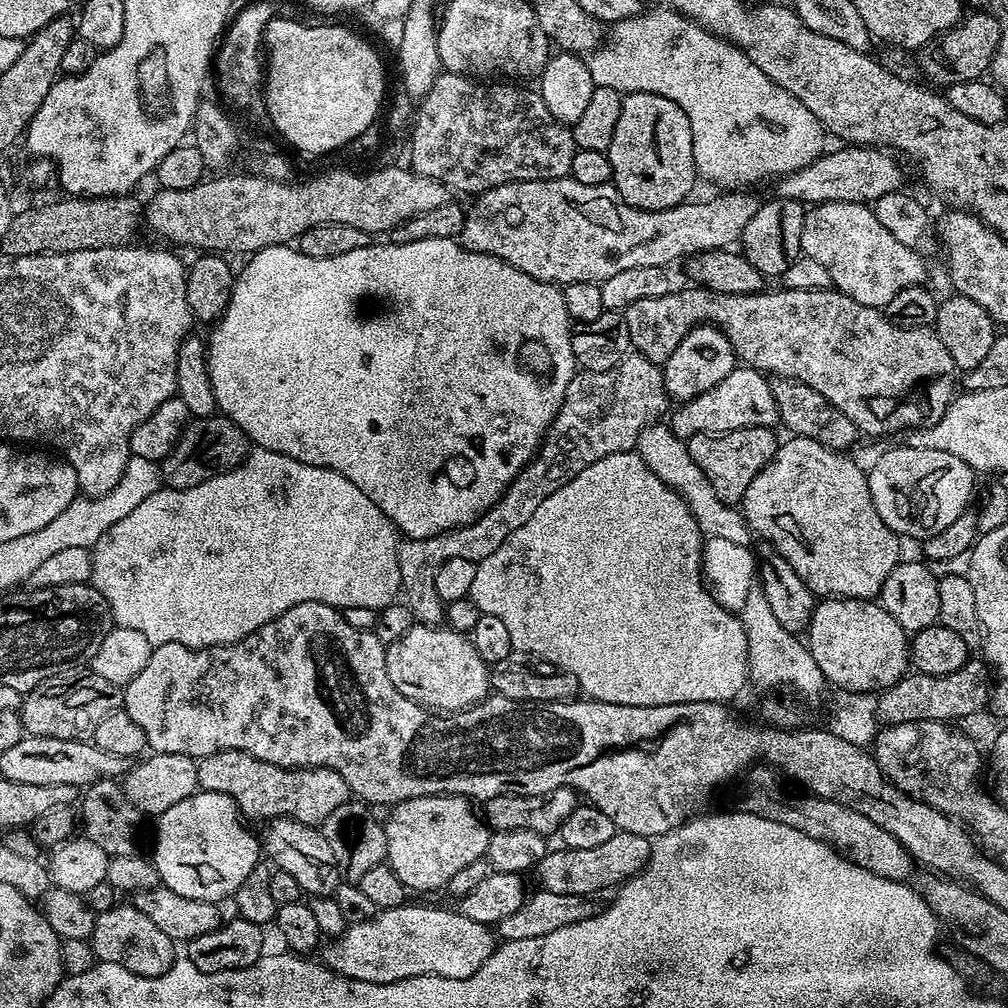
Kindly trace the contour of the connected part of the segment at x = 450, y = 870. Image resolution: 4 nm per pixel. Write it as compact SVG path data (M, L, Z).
M423 796L410 798L395 805L384 824L384 833L388 843L388 859L386 863L402 878L405 889L416 892L432 892L435 888L447 889L450 878L462 870L462 866L470 866L470 862L481 859L488 851L490 829L482 819L481 813L474 809L473 801L467 796Z

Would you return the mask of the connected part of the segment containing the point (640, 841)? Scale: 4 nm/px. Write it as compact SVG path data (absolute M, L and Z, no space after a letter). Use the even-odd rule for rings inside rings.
M619 830L614 834L614 838L609 838L604 845L591 848L591 850L574 850L563 846L557 849L557 852L555 850L545 852L534 869L535 875L540 875L539 887L543 891L554 894L589 898L595 897L597 895L595 892L600 892L603 888L615 889L631 880L637 872L648 865L652 855L649 837Z

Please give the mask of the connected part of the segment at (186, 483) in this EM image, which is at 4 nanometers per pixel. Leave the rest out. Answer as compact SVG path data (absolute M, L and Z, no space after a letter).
M223 414L201 416L193 419L185 426L184 433L178 438L174 450L170 450L170 454L160 464L160 475L167 487L174 490L186 490L190 486L198 486L218 474L226 474L230 470L234 470L240 464L243 464L249 451L250 441L248 435L233 420L229 420Z

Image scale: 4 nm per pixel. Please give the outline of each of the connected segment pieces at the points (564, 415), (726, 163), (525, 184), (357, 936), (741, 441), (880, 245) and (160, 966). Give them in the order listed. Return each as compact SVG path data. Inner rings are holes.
M629 354L610 370L601 372L577 371L564 395L564 401L540 445L539 453L514 477L505 488L500 501L473 524L451 528L430 538L405 539L404 545L394 552L394 568L400 571L400 584L404 587L403 599L410 606L418 624L440 626L446 620L446 605L438 598L434 586L436 571L442 562L450 558L466 558L477 562L484 560L498 546L508 543L508 537L515 536L526 522L532 520L534 510L542 506L546 498L564 488L578 474L587 472L598 458L628 454L635 449L638 434L647 428L670 404L670 397L664 385L661 365L650 362L639 354Z
M653 6L647 12L648 9L639 16L619 20L616 24L611 25L607 29L606 39L599 48L591 51L586 63L592 75L592 80L598 88L613 88L622 94L629 92L658 94L662 98L670 98L670 102L677 104L682 110L682 114L686 114L686 118L690 118L692 149L694 150L697 177L704 179L705 176L706 179L713 180L716 184L726 184L725 187L736 188L744 186L740 184L752 184L755 180L762 179L763 176L779 178L785 176L788 172L797 172L802 166L814 162L822 155L826 148L826 145L824 145L826 133L818 122L818 118L814 118L814 114L810 114L808 107L802 102L798 102L798 98L794 98L786 90L782 90L782 86L778 86L770 78L766 78L766 74L762 74L762 70L758 70L758 66L754 66L754 62L750 62L750 58L744 56L744 51L739 46L730 44L727 40L721 40L719 36L713 36L712 33L707 32L702 26L698 26L692 20L687 20L682 14L670 11L669 8Z
M571 178L562 180L519 180L481 192L467 209L464 217L462 243L472 252L485 252L502 258L510 266L530 274L547 284L563 286L570 282L603 282L622 270L637 266L667 269L668 264L683 261L695 252L709 252L715 248L731 249L746 230L746 222L754 218L761 201L743 196L743 191L730 190L726 196L716 196L709 204L685 202L657 212L647 212L630 206L611 184L582 186Z
M405 902L397 908L382 908L375 916L357 924L349 923L341 936L335 937L328 949L323 949L323 963L337 972L358 982L374 982L375 984L389 984L406 978L419 976L441 976L453 980L470 978L490 954L494 954L498 947L498 936L489 925L474 922L461 915L458 910L450 912L446 908L430 908L426 904L411 904Z
M739 428L729 432L703 432L694 434L687 440L688 453L694 462L698 462L698 470L714 486L714 494L722 502L733 506L739 505L746 494L746 486L754 482L754 478L772 461L778 447L777 433L770 428Z
M830 202L809 207L804 213L801 253L826 266L835 291L845 292L862 306L884 309L906 286L924 284L928 268L917 249L906 246L878 222L869 205Z
M131 903L115 904L109 910L99 913L95 920L90 941L92 950L101 962L114 962L139 976L161 976L170 970L178 959L177 945L142 910L133 908Z

